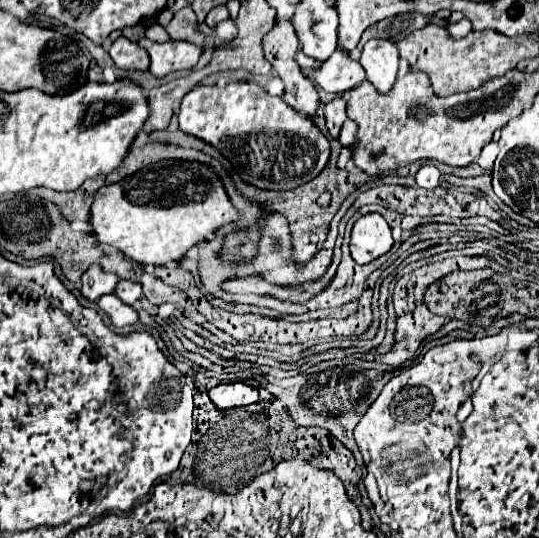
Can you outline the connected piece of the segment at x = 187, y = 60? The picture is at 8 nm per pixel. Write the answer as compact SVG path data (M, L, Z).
M149 39L139 41L141 47L151 57L151 73L155 77L165 77L173 71L181 69L193 69L201 57L201 47L189 45L187 41L167 41L167 43L155 43Z

